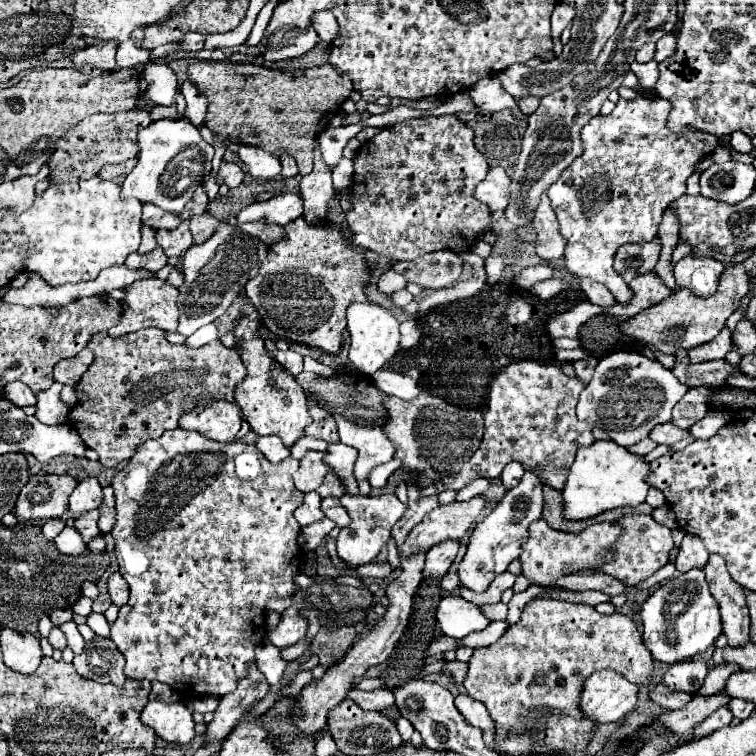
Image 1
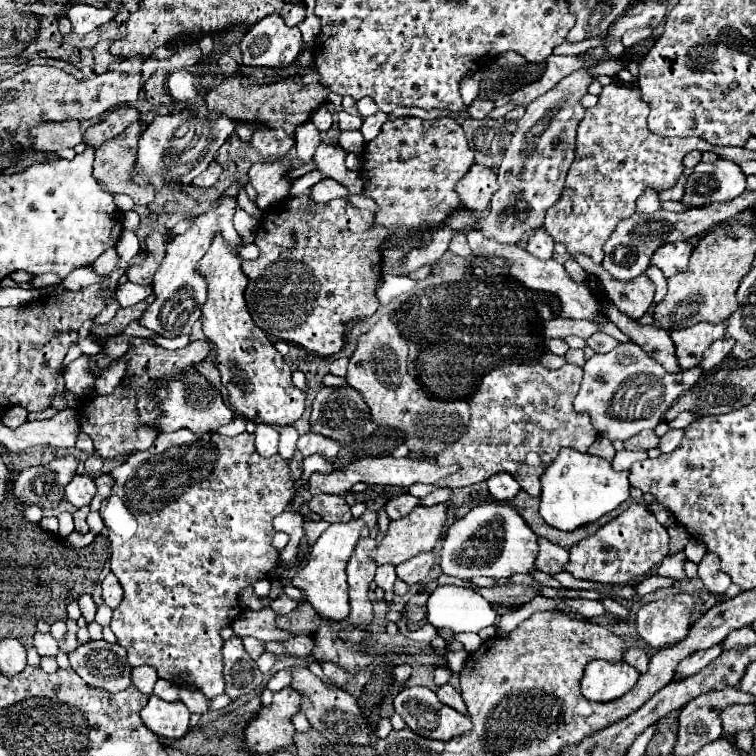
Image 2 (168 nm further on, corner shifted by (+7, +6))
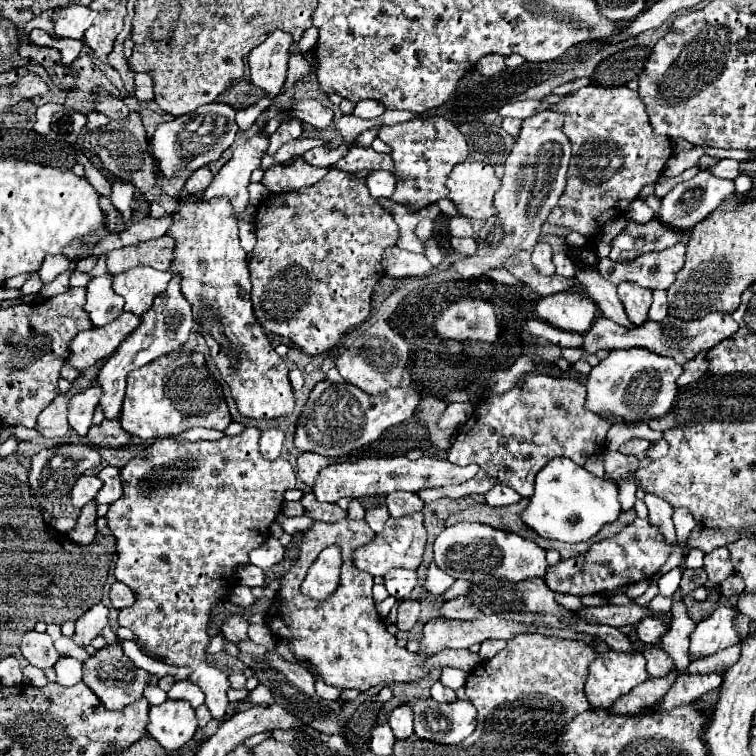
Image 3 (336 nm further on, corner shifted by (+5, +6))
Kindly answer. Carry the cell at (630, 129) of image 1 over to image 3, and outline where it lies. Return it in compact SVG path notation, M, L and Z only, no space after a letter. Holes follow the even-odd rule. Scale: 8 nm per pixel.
M585 86L585 88L577 90L575 94L569 94L569 96L557 100L555 104L549 106L549 110L565 114L563 132L567 134L567 138L571 142L573 156L569 162L567 186L565 186L563 198L559 198L559 204L555 206L555 210L551 210L547 222L581 232L589 240L593 240L593 238L597 238L601 226L607 220L625 216L627 206L639 196L643 186L653 184L661 176L665 162L669 160L669 156L673 152L671 140L667 136L657 136L651 130L651 124L649 124L649 118L647 118L647 112L645 112L645 106L643 106L639 94L627 86L619 86L619 88Z

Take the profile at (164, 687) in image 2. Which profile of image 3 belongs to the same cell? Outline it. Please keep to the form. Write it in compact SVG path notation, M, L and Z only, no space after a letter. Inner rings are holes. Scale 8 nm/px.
M147 686L145 694L143 694L151 704L161 704L167 700L167 694L159 688L159 686Z

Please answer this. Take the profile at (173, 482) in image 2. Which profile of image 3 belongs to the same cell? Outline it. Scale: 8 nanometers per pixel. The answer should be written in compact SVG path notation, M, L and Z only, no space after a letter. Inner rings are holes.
M245 428L241 434L237 436L223 436L215 442L173 442L169 438L163 438L163 440L155 440L151 446L147 446L143 452L139 452L139 456L135 456L133 460L127 462L125 468L121 468L121 480L123 480L123 496L119 500L115 500L111 506L109 506L109 512L107 512L107 526L111 528L113 536L117 538L117 564L115 564L115 578L123 584L127 584L129 588L133 588L135 596L137 596L137 602L125 610L119 612L119 624L133 630L137 634L137 642L141 646L145 646L149 652L155 652L159 656L163 656L163 662L167 664L173 664L173 666L189 666L193 670L193 674L189 676L189 680L193 684L197 684L203 694L205 694L205 706L209 708L211 716L215 720L221 720L225 716L225 710L227 710L227 690L229 690L229 678L227 678L227 672L211 666L205 656L205 648L209 644L209 636L207 636L207 624L209 624L209 612L211 612L211 606L217 602L215 598L215 592L217 590L231 590L235 586L235 574L233 574L233 568L235 566L241 566L241 564L247 564L249 562L249 552L257 546L261 546L267 538L269 538L269 526L273 524L273 520L277 518L277 514L281 512L283 508L283 494L285 490L291 490L295 488L297 484L297 478L295 478L295 472L293 472L293 466L283 460L283 458L277 458L277 460L267 460L259 454L259 438L261 438L261 430L259 428Z

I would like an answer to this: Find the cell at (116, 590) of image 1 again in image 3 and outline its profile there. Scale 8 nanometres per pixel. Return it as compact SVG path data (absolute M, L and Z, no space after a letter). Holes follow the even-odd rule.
M115 582L113 586L111 586L111 602L113 602L113 606L117 608L117 610L123 610L123 608L127 608L127 606L133 606L135 604L135 594L133 594L133 590L129 588L129 586L125 586L123 582Z

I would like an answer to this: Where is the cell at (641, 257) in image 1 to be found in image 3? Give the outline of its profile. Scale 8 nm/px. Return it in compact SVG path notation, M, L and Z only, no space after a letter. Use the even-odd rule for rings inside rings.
M657 218L647 224L627 222L627 228L617 236L621 240L613 240L611 244L611 260L629 262L645 252L659 252L677 242L681 242L689 232L679 232L669 226L663 226Z

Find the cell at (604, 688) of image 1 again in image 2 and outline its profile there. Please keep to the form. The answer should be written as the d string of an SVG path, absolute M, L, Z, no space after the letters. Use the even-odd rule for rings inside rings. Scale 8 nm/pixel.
M591 660L585 670L587 672L581 678L581 692L593 702L611 702L621 698L639 678L639 672L627 662L613 664L607 660Z

